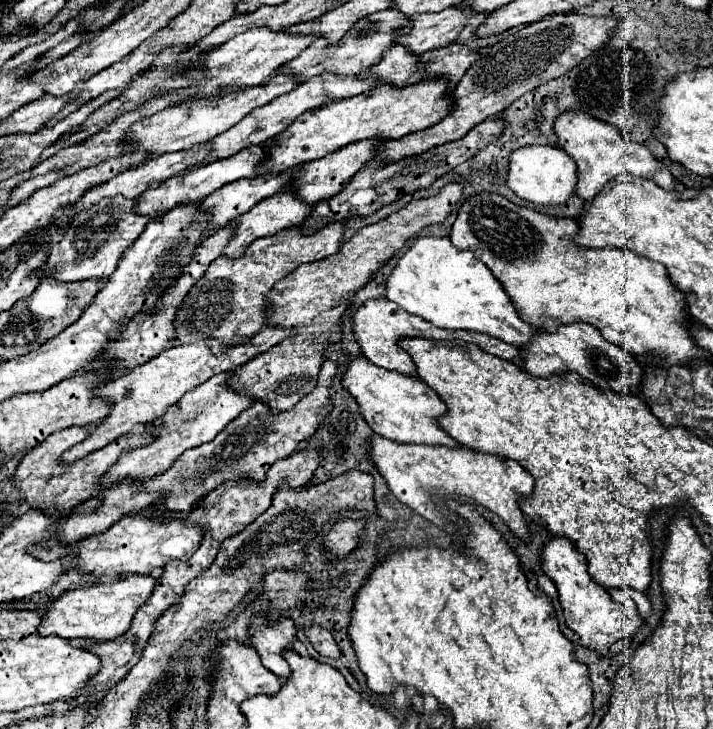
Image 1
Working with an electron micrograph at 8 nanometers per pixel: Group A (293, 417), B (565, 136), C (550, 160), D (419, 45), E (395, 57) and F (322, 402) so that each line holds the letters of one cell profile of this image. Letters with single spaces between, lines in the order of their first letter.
A F
B
C
D
E

